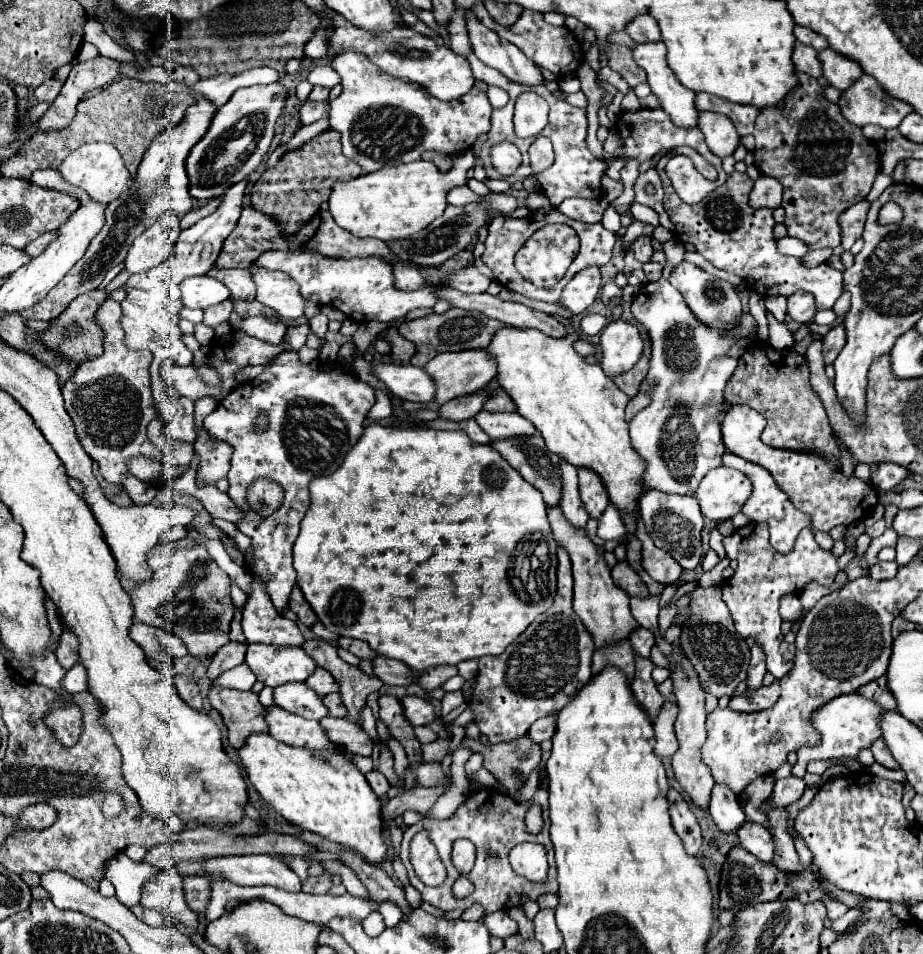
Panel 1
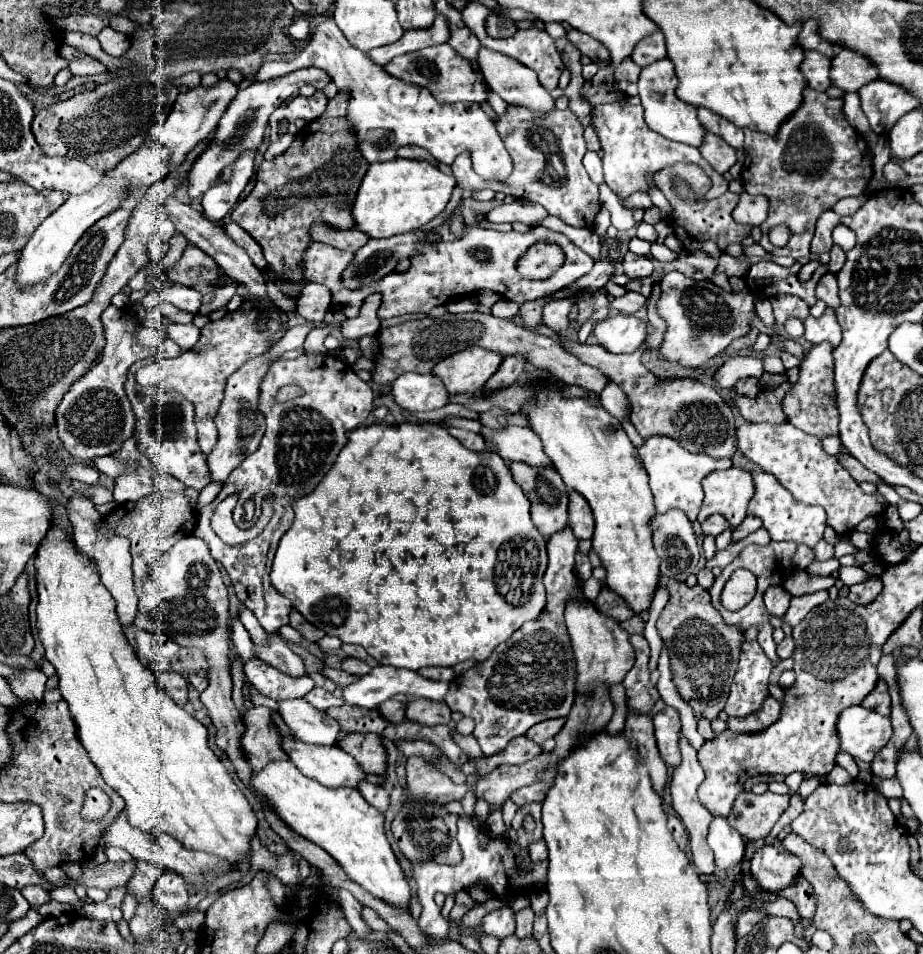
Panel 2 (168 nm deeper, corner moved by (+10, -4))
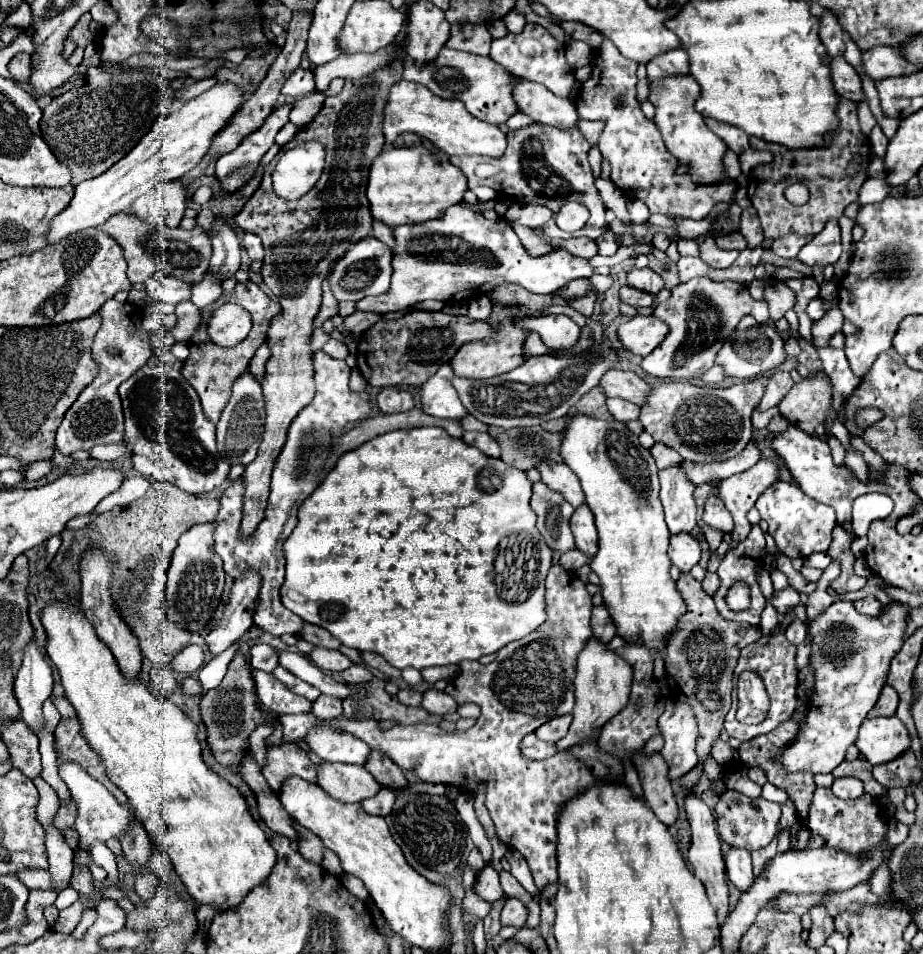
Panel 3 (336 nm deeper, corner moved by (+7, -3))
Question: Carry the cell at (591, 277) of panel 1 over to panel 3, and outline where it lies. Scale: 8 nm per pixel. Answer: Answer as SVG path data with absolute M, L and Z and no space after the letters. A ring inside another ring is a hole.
M547 314L547 316L537 316L537 318L527 318L527 320L515 320L517 326L521 328L529 328L533 332L537 332L541 336L541 340L545 342L545 346L549 348L549 352L567 352L571 350L577 340L579 340L579 326L559 314L559 316L553 316L553 314Z

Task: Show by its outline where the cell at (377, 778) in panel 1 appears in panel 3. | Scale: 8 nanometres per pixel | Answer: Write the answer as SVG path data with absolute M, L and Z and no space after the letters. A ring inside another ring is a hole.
M381 788L377 796L373 796L371 800L363 800L363 810L367 814L373 814L373 816L387 816L391 812L395 804L395 794L389 790L389 788Z

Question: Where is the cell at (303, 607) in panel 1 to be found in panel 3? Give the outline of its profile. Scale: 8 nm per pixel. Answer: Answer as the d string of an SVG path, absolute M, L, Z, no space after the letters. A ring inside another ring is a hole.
M305 624L303 626L301 638L311 642L313 646L323 646L323 648L331 648L331 650L339 650L341 648L341 642L337 638L333 638L325 628L319 628L319 626L313 626L313 624Z

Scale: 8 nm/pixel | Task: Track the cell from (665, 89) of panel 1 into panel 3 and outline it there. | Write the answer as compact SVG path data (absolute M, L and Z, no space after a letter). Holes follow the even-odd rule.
M675 76L659 82L651 82L649 100L655 106L655 124L663 134L667 150L677 158L679 164L689 166L687 174L697 186L713 186L725 182L729 176L723 168L723 156L729 150L719 136L715 136L707 126L703 116L695 110L695 100L699 98L699 84L691 76Z

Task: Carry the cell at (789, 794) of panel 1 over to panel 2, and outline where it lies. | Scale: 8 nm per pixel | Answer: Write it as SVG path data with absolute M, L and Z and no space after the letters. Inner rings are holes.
M744 791L736 797L728 821L744 839L764 839L770 835L778 817L788 809L788 803L790 795L776 795L772 791L756 795Z

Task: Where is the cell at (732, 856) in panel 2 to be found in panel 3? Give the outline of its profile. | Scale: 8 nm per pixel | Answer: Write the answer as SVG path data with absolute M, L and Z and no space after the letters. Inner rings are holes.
M729 848L725 856L725 866L727 866L727 876L731 884L739 892L747 892L755 880L753 866L751 866L751 854L737 850L737 848Z

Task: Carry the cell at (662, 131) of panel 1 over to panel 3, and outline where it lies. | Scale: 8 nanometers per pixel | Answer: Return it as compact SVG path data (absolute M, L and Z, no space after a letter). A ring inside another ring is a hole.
M603 40L595 52L593 72L587 82L581 84L581 92L575 100L579 118L603 120L605 130L599 140L599 152L611 166L611 180L627 198L639 198L647 204L649 214L705 218L717 202L731 202L735 196L735 184L719 184L719 188L695 188L691 176L675 174L677 160L667 152L659 128L647 120L635 98L637 64L621 56L621 52Z

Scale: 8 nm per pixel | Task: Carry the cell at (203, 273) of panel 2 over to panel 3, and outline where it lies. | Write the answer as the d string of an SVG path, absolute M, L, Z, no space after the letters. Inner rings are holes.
M119 212L97 228L109 234L113 240L117 240L119 246L123 248L123 256L127 262L127 278L133 284L145 282L155 272L163 272L183 282L197 284L207 272L207 264L211 258L211 238L207 238L207 232L203 232L203 228L199 226L195 226L193 230L185 230L181 226L177 228L155 226L153 228L145 220L137 218L133 212Z

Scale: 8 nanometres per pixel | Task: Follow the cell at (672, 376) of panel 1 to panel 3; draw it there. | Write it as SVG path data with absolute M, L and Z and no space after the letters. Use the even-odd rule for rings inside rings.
M673 466L659 472L661 480L661 502L665 508L665 522L669 532L689 534L695 528L695 486L685 478L685 470L681 466Z

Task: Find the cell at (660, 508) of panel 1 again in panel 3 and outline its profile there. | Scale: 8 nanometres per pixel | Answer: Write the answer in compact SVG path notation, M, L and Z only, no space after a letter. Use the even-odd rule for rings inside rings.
M683 534L683 536L671 536L671 544L669 544L669 558L671 562L681 570L681 572L689 572L697 562L699 562L699 542L691 536L691 534Z

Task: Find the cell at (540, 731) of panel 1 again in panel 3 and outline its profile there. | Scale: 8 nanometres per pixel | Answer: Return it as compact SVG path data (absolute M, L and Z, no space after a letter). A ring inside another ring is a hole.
M565 714L565 716L559 716L559 718L549 720L539 730L535 730L535 734L543 742L557 742L557 740L561 740L567 734L569 724L571 724L571 714Z

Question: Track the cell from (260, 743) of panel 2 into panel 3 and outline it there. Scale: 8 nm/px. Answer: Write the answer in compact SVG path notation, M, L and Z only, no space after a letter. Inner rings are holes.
M283 742L281 746L267 746L267 766L263 776L269 782L269 788L279 794L287 778L299 776L311 784L317 784L317 766L311 764L305 750L297 744Z

